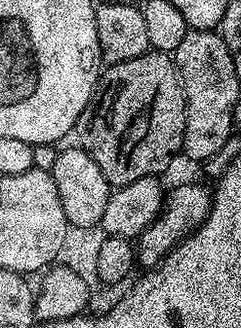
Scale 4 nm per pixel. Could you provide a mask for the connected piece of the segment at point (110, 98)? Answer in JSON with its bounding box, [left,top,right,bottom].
[75,51,185,187]

